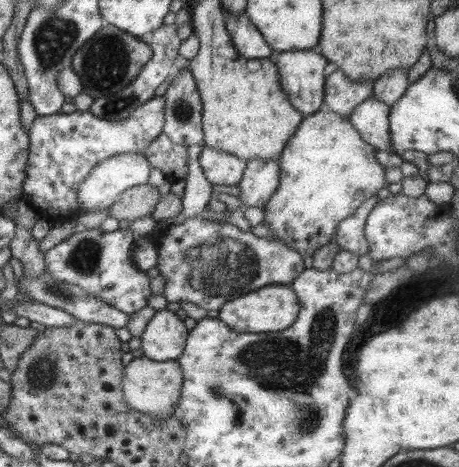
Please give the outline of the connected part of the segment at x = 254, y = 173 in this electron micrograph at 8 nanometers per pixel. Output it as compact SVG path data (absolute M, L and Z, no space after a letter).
M249 160L239 182L239 200L250 208L261 208L273 197L279 186L278 160Z

